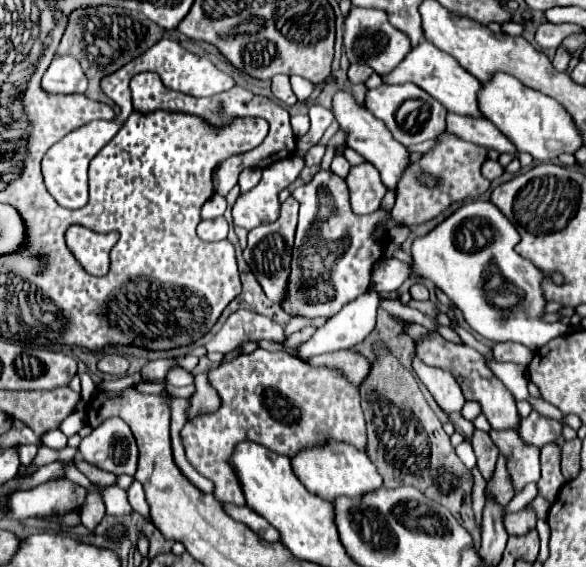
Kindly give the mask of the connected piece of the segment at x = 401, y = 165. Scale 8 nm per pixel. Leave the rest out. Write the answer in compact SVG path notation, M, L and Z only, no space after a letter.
M335 92L331 110L335 114L335 120L339 122L339 128L345 132L347 146L351 146L355 152L359 152L365 160L369 160L379 170L383 184L387 188L395 190L401 174L405 172L405 166L411 164L407 148L403 144L399 144L397 140L393 140L389 130L385 128L385 124L379 118L373 118L373 114L365 106L357 104L349 92Z

